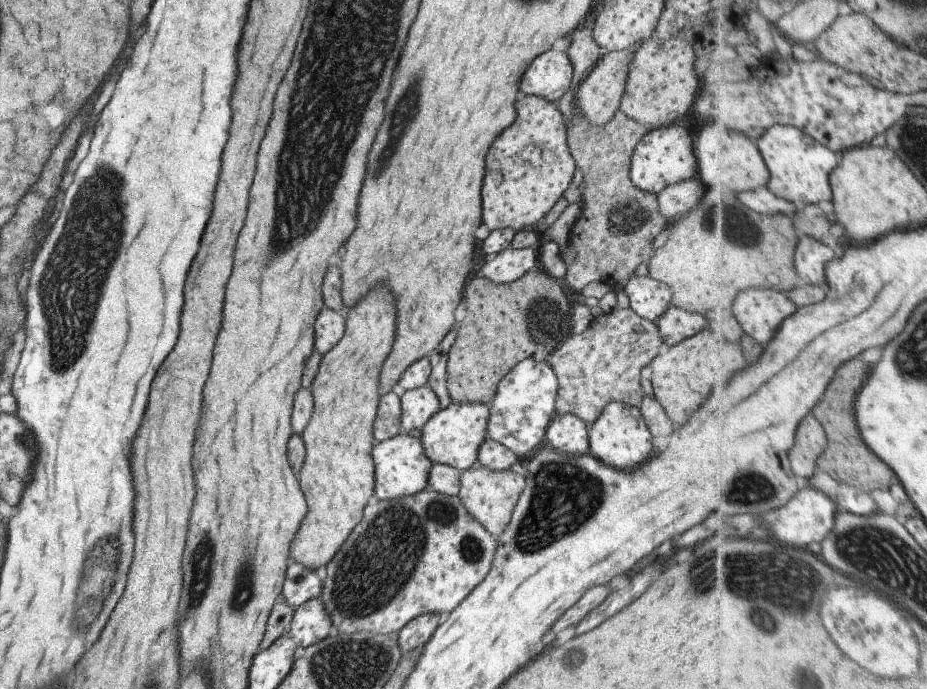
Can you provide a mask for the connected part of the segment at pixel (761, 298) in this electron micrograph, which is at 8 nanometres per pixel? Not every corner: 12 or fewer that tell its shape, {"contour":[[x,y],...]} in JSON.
{"contour":[[751,288],[733,308],[743,330],[769,344],[797,312],[788,292]]}

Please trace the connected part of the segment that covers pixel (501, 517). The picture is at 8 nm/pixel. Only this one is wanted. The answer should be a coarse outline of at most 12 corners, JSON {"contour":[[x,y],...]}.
{"contour":[[480,465],[460,473],[456,496],[495,540],[524,478]]}

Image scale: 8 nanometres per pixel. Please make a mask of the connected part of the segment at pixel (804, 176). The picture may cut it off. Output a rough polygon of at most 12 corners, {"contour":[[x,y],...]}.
{"contour":[[775,124],[756,141],[768,187],[798,208],[833,202],[834,149]]}

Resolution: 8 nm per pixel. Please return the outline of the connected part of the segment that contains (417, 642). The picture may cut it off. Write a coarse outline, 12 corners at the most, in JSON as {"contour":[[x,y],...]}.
{"contour":[[423,613],[396,633],[401,654],[424,646],[440,625]]}

